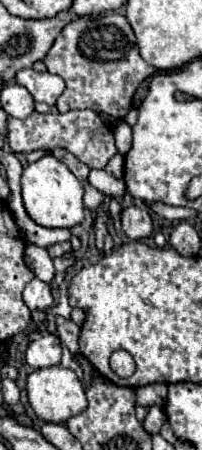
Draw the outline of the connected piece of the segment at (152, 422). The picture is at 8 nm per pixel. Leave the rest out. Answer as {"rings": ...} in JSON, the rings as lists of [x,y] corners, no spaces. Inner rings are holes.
{"rings":[[[153,405],[153,407],[149,407],[149,413],[147,413],[143,425],[145,425],[145,429],[147,429],[149,433],[159,433],[159,429],[161,429],[161,425],[163,425],[165,421],[167,421],[167,415],[165,415],[163,407]]]}

